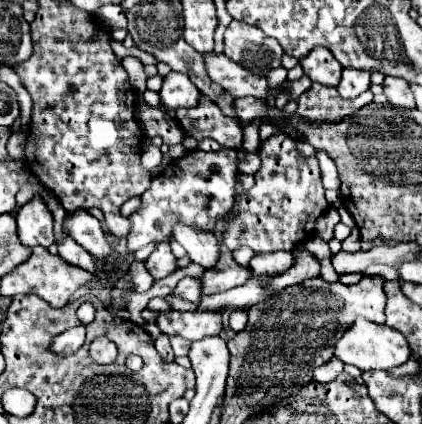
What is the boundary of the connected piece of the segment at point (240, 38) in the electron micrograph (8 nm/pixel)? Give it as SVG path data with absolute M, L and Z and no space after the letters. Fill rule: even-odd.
M234 19L224 33L224 55L246 69L252 69L256 75L266 75L272 67L278 67L282 53L276 39L248 23Z

